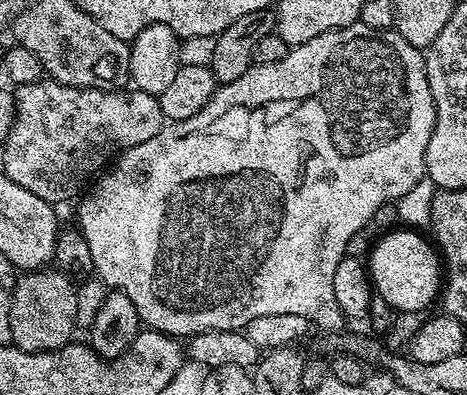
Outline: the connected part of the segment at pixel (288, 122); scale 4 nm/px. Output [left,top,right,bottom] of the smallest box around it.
[78,21,436,336]

